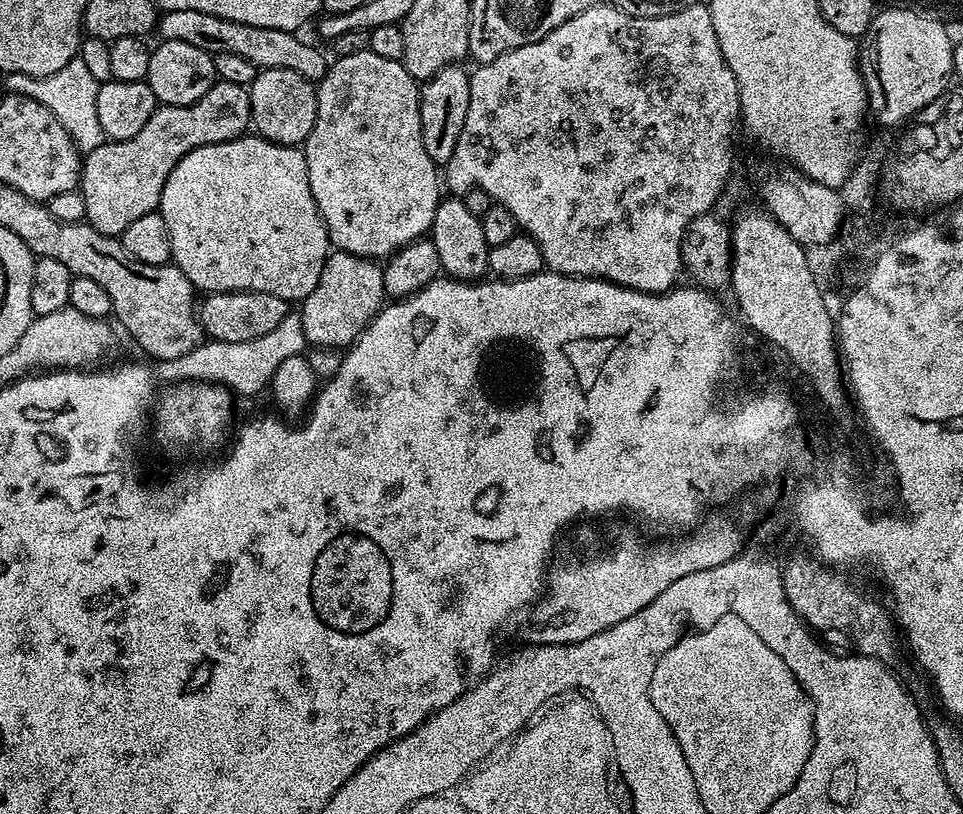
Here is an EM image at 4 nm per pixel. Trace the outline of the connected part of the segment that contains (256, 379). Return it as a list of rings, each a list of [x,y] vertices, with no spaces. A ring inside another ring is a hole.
[[[290,312],[281,325],[270,330],[264,337],[245,342],[222,342],[209,339],[181,358],[160,360],[155,363],[155,377],[166,384],[180,383],[183,380],[202,380],[219,383],[235,393],[256,394],[271,383],[272,376],[280,363],[301,354],[307,347],[305,330],[299,313]]]

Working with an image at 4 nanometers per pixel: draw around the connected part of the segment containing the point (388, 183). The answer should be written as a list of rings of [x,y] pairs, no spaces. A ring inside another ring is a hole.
[[[367,50],[349,56],[336,56],[328,65],[328,73],[318,81],[316,88],[316,121],[314,130],[306,137],[302,145],[306,158],[306,170],[310,174],[310,190],[314,194],[314,202],[318,206],[320,216],[328,231],[328,243],[335,251],[349,252],[355,256],[365,256],[367,260],[383,261],[393,256],[399,248],[413,244],[415,240],[427,237],[432,230],[434,214],[442,199],[442,176],[438,173],[438,165],[426,154],[426,146],[422,146],[422,118],[420,117],[420,84],[406,71],[399,60],[381,58]]]

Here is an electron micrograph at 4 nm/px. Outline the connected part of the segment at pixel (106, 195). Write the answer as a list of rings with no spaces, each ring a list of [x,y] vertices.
[[[225,80],[217,82],[190,106],[158,106],[154,114],[150,114],[150,122],[146,122],[134,138],[106,142],[83,157],[78,191],[86,202],[84,220],[103,236],[120,237],[130,222],[159,209],[162,186],[166,186],[170,170],[174,170],[190,150],[245,135],[251,118],[249,89]]]

